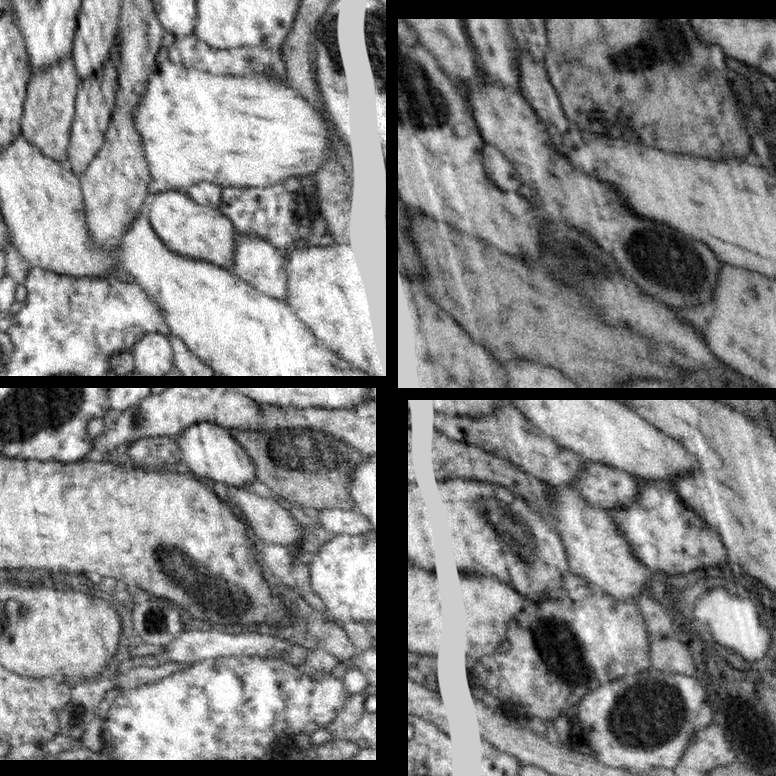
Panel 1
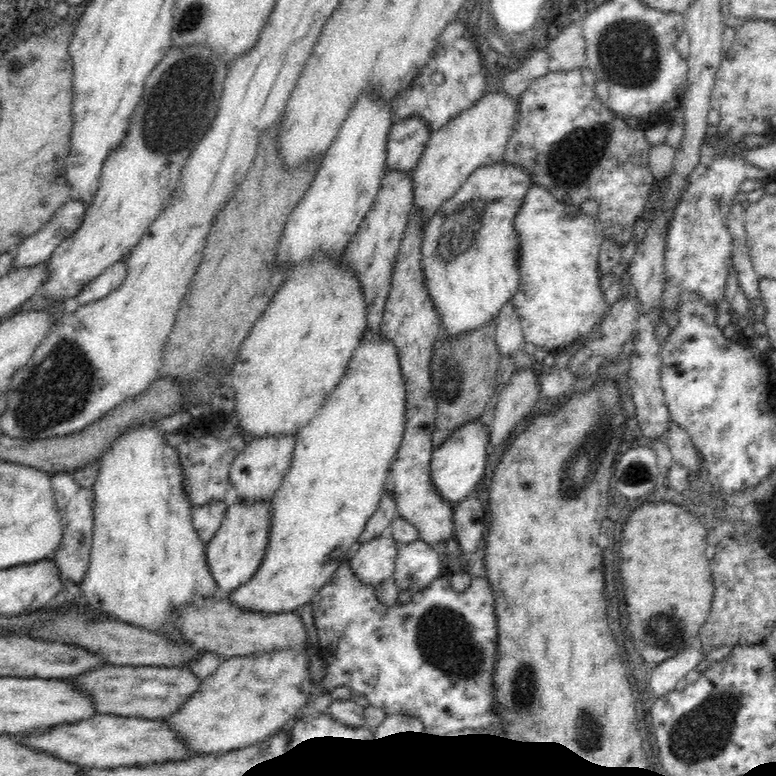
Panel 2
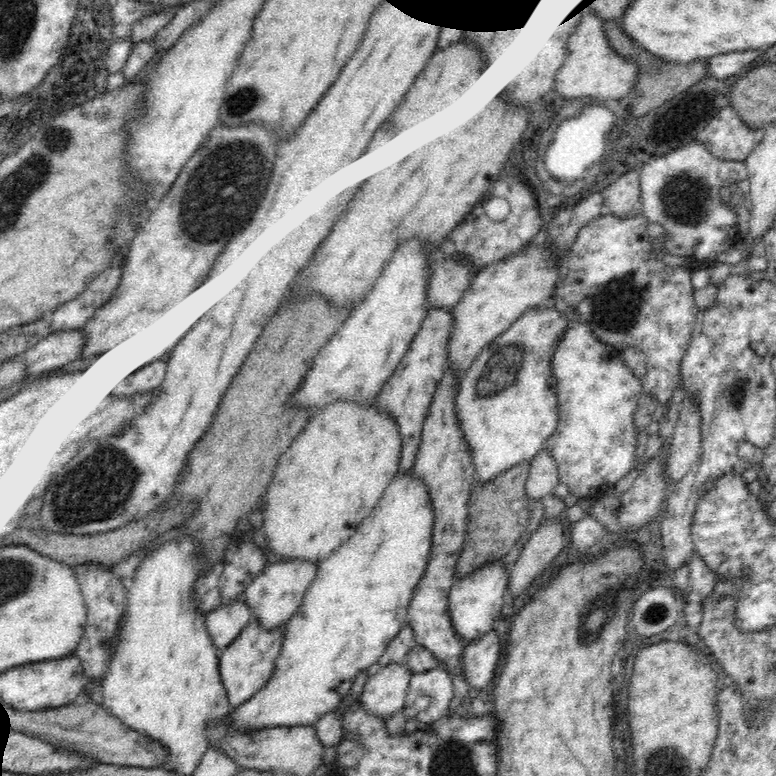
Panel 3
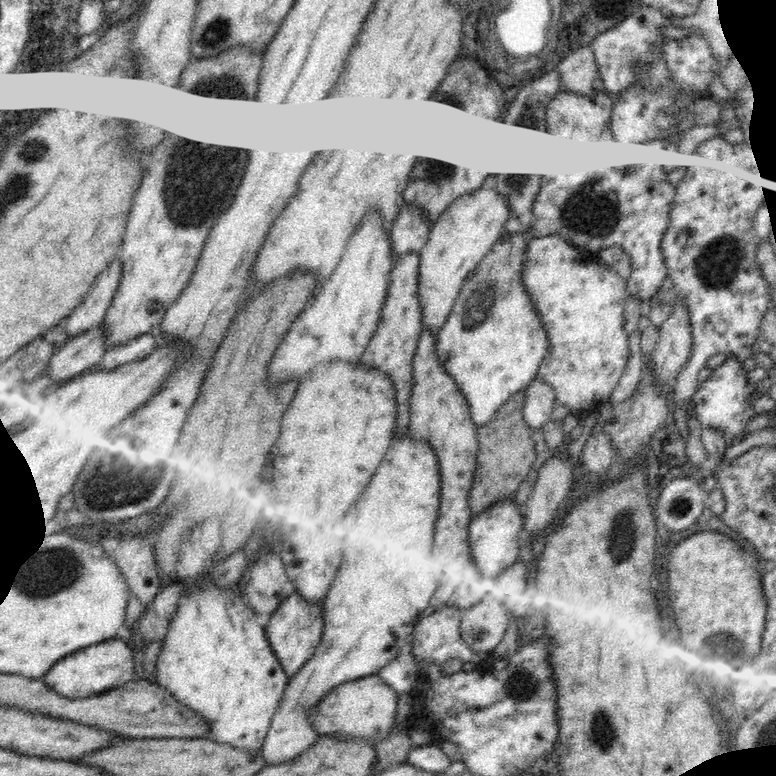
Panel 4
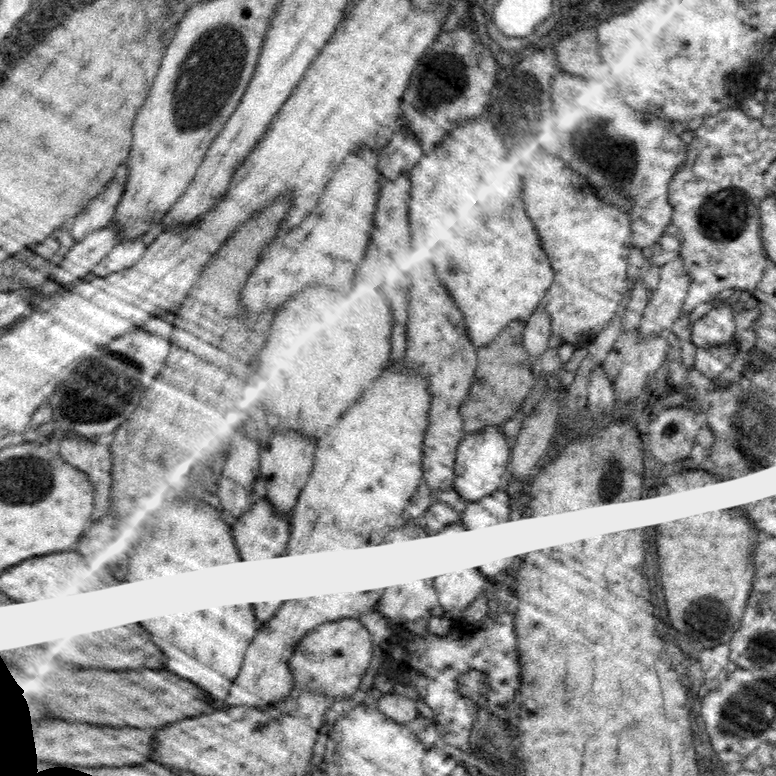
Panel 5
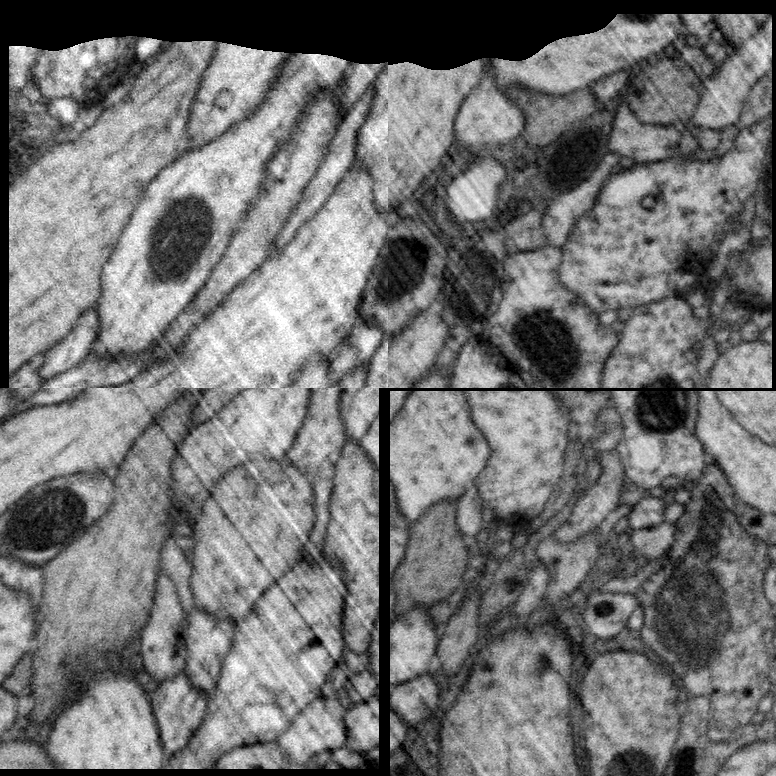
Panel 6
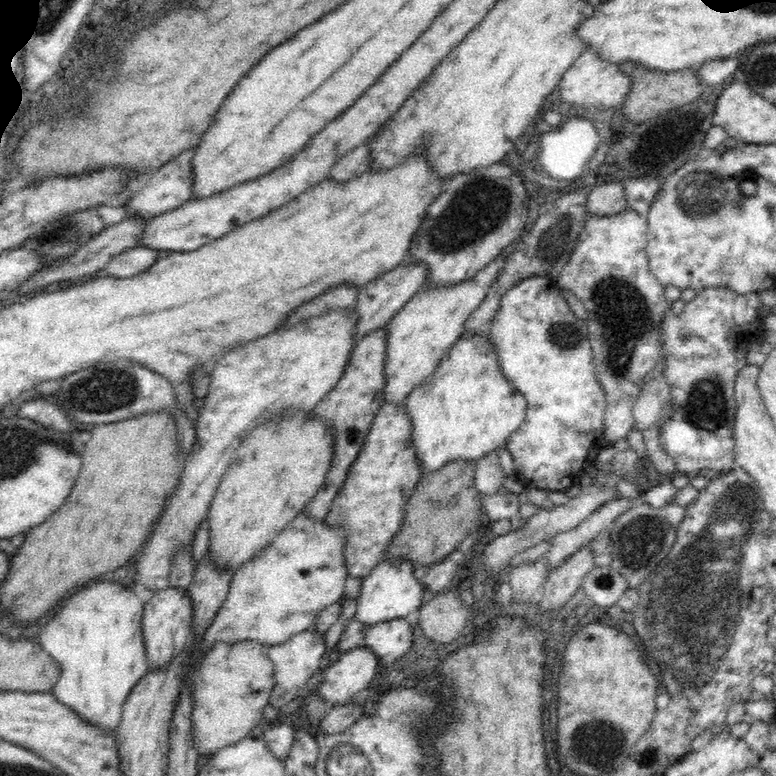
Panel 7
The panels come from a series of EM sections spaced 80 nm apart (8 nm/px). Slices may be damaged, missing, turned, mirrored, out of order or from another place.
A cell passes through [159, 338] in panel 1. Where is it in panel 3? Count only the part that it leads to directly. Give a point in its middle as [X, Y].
[385, 694]

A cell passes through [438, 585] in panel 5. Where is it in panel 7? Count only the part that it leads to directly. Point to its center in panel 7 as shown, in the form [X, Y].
[353, 671]

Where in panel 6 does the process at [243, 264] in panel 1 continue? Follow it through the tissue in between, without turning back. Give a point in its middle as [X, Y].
[208, 640]

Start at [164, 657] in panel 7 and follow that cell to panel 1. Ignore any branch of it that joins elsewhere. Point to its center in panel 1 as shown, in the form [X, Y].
[190, 230]

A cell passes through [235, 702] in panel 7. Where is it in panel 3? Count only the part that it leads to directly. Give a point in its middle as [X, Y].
[296, 750]

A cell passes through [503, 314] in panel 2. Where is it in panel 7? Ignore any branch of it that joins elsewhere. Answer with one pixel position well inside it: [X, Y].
[489, 478]

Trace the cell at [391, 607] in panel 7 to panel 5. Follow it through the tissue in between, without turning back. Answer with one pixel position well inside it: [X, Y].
[482, 457]

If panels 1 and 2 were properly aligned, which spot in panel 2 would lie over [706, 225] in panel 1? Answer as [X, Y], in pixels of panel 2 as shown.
[134, 79]

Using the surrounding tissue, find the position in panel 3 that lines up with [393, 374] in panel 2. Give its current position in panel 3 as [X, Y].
[427, 498]

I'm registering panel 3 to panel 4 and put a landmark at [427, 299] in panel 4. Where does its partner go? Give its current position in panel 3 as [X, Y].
[443, 364]

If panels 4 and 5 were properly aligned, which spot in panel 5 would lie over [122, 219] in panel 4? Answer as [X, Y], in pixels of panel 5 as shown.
[127, 130]

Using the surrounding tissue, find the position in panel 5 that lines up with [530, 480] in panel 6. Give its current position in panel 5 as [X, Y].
[590, 304]

